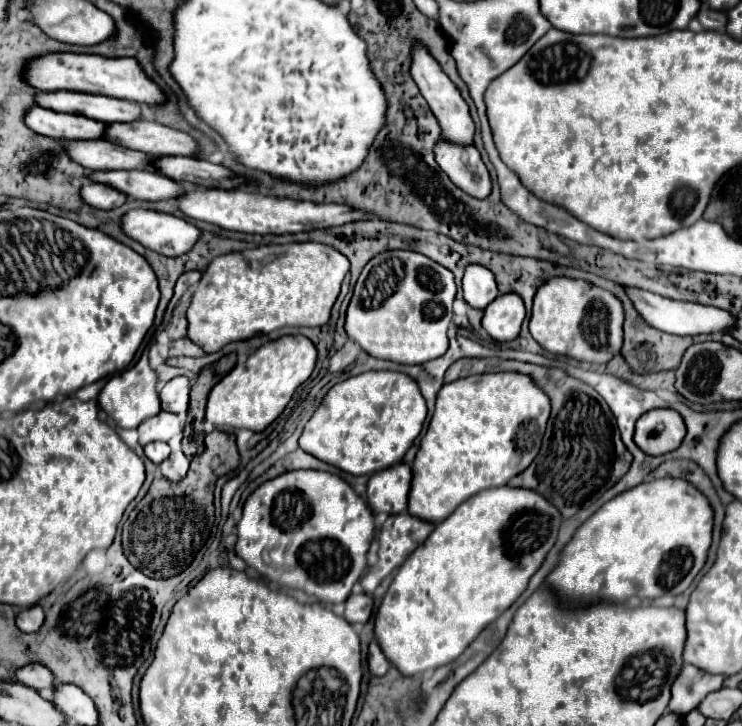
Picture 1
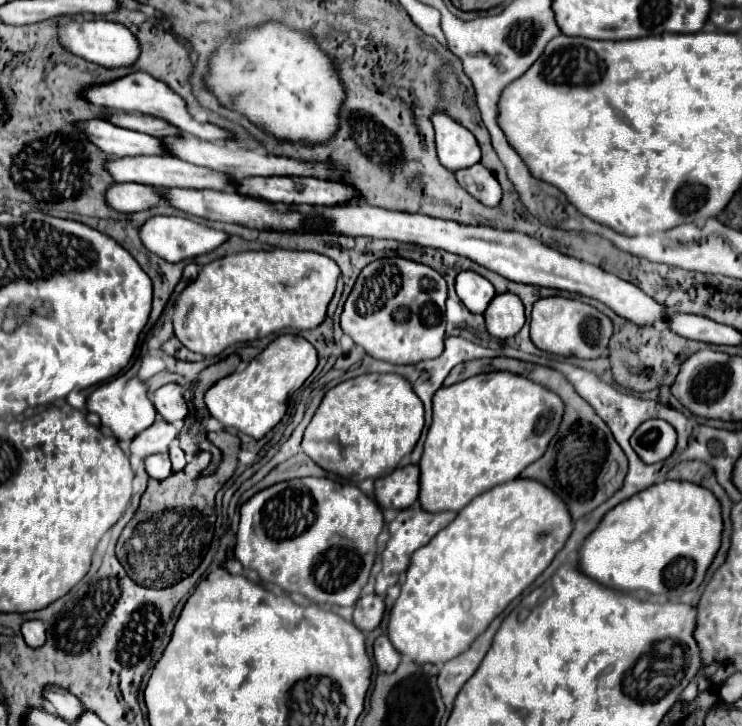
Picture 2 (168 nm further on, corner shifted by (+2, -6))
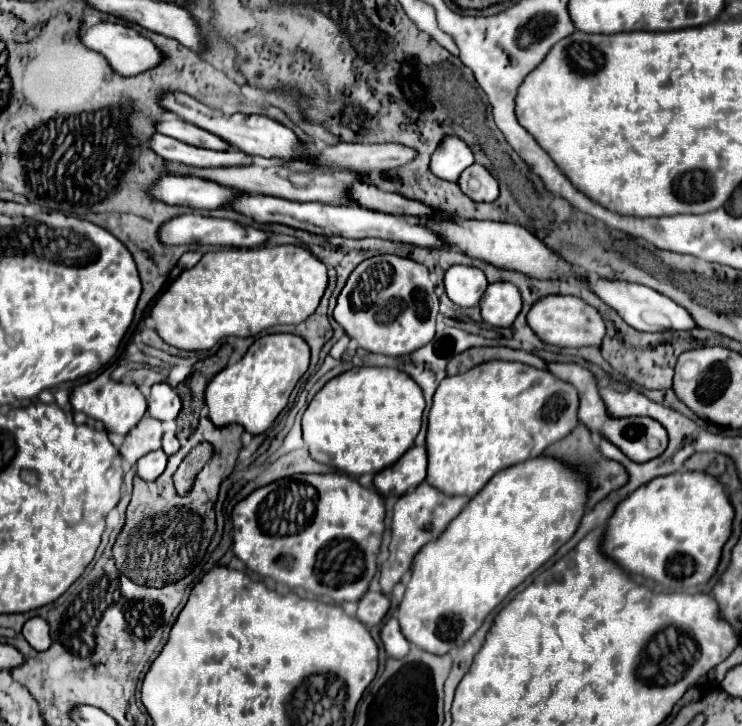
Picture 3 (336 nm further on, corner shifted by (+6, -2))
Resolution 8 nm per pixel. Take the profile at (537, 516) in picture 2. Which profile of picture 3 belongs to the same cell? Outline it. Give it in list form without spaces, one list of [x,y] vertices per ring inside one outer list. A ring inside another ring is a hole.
[[[538,456],[500,470],[466,504],[456,520],[448,524],[442,536],[428,542],[416,554],[412,562],[412,576],[398,608],[398,622],[404,638],[430,654],[448,654],[454,646],[462,646],[510,590],[524,582],[572,538],[584,514],[584,500],[584,480],[576,480],[576,476],[572,476],[560,460]]]

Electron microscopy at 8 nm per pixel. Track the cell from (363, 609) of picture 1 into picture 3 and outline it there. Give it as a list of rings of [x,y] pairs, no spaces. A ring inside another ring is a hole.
[[[366,592],[358,602],[356,618],[366,626],[376,626],[382,622],[390,608],[390,600],[382,592]]]

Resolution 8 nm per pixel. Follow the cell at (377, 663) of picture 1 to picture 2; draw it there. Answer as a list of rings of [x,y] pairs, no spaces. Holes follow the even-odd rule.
[[[386,632],[382,636],[378,636],[374,642],[374,658],[382,672],[394,672],[402,660],[402,654],[392,646]]]

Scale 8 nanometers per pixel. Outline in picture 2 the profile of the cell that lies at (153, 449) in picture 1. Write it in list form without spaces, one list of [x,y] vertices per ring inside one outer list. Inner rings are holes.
[[[152,454],[144,460],[146,464],[146,472],[150,478],[156,478],[156,480],[164,480],[172,468],[170,468],[170,458],[168,454]]]

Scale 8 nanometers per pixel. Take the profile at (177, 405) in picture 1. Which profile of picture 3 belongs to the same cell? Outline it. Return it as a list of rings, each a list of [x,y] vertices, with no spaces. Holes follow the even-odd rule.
[[[166,382],[152,386],[152,392],[148,396],[148,414],[152,418],[162,420],[162,422],[176,420],[180,408],[182,408],[180,396],[172,386],[168,386]]]

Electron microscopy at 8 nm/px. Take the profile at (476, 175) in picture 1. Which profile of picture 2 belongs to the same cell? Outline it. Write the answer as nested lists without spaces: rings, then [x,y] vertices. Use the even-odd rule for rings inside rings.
[[[474,164],[470,168],[458,170],[456,180],[468,194],[472,194],[484,206],[500,204],[502,188],[500,188],[498,180],[494,178],[494,174],[490,170],[486,170],[482,164]]]

